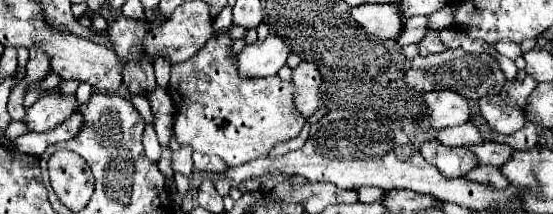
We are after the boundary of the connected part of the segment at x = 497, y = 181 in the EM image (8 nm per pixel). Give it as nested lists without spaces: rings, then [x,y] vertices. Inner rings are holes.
[[[478,166],[474,168],[470,174],[466,174],[464,178],[468,180],[476,180],[476,182],[482,182],[482,184],[490,184],[494,188],[506,188],[506,178],[502,178],[502,170],[498,170],[496,166]]]

